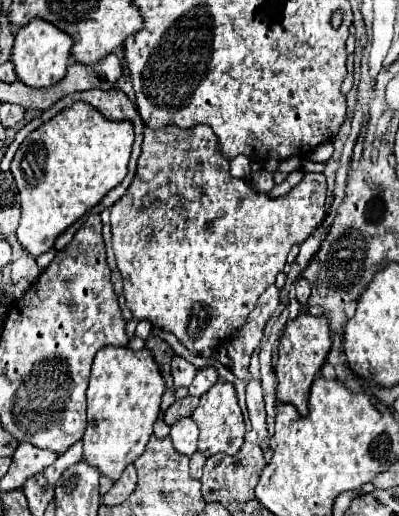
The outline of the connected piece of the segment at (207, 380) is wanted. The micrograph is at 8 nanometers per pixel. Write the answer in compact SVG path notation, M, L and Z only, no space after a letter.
M212 366L202 368L202 370L198 370L198 374L196 374L192 386L188 388L188 392L190 392L190 396L198 396L198 398L200 398L200 396L202 396L204 392L208 392L216 382L218 382L218 372L216 372Z

